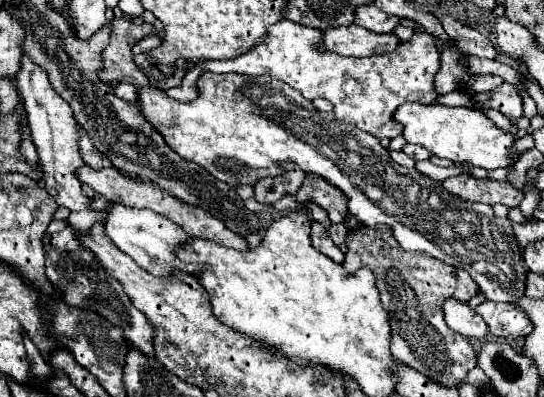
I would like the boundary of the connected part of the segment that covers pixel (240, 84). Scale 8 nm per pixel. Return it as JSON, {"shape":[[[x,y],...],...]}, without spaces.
{"shape":[[[202,73],[196,81],[196,87],[198,87],[198,99],[196,101],[190,101],[190,103],[180,103],[176,99],[172,99],[166,91],[160,91],[156,87],[140,87],[138,89],[138,101],[136,101],[136,107],[142,111],[142,115],[148,119],[148,123],[160,131],[160,135],[164,137],[164,141],[178,153],[178,155],[184,155],[184,159],[190,159],[194,163],[198,163],[200,167],[208,169],[216,179],[228,183],[228,185],[240,185],[240,183],[248,183],[248,185],[254,185],[258,179],[262,177],[268,177],[268,175],[280,175],[280,167],[278,163],[280,161],[294,161],[302,171],[306,173],[314,173],[314,175],[322,175],[326,181],[334,183],[336,187],[340,187],[346,197],[348,197],[348,209],[354,217],[358,217],[364,225],[368,227],[376,227],[378,223],[382,225],[388,225],[392,231],[394,231],[394,237],[396,241],[400,243],[402,249],[406,251],[426,251],[430,255],[436,255],[440,257],[444,263],[450,263],[454,267],[462,267],[464,271],[468,271],[472,275],[472,279],[478,283],[482,295],[490,301],[514,301],[516,297],[524,295],[524,289],[526,289],[526,271],[522,269],[520,265],[520,247],[516,243],[516,237],[512,233],[512,223],[510,219],[500,219],[494,215],[492,207],[490,205],[484,205],[484,203],[472,203],[472,201],[464,201],[464,199],[452,199],[450,193],[446,193],[440,185],[440,181],[434,181],[426,175],[420,175],[416,169],[406,169],[406,167],[398,167],[392,159],[390,159],[390,153],[380,145],[380,141],[370,135],[370,133],[364,133],[364,131],[358,131],[356,127],[346,127],[342,121],[338,121],[332,113],[324,113],[324,111],[318,111],[312,101],[308,101],[306,97],[302,97],[298,91],[290,89],[286,83],[278,81],[278,79],[270,79],[270,75],[260,75],[260,77],[252,77],[252,75],[240,75],[240,73],[226,73],[226,75],[216,75],[216,73]]]}

